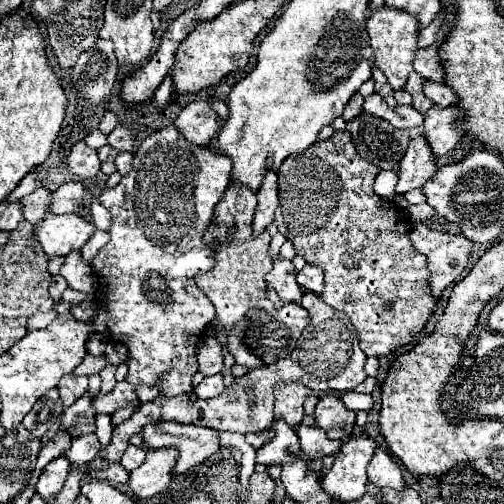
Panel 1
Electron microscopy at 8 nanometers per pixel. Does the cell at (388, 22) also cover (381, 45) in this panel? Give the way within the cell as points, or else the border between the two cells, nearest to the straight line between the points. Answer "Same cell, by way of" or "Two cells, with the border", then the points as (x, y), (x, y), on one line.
Same cell, by way of (384, 34)

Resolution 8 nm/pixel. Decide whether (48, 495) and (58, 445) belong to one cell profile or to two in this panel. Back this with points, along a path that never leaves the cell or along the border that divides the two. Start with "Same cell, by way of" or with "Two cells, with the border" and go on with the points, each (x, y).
Two cells, with the border (37, 479), (42, 475), (42, 470), (52, 460), (64, 455)

